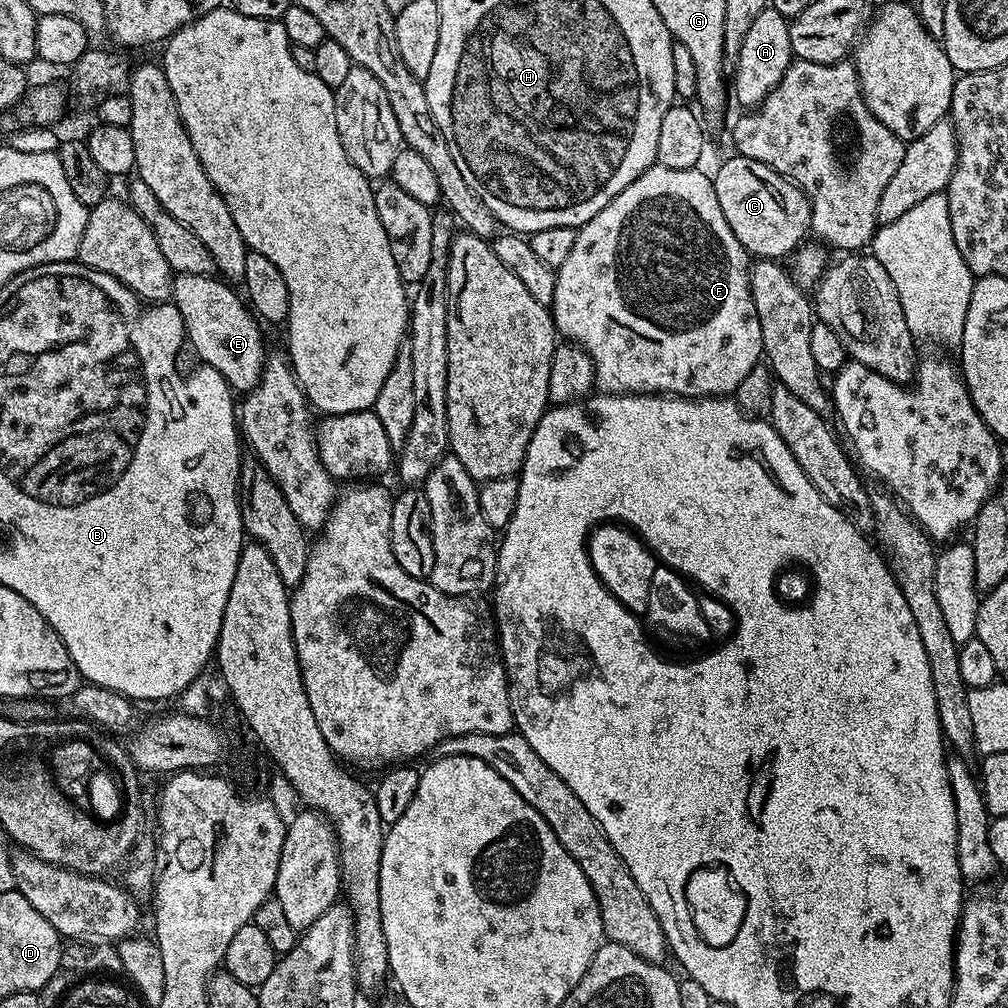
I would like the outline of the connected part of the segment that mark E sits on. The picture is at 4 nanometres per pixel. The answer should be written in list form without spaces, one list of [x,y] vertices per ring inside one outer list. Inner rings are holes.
[[[179,274],[172,281],[171,303],[176,305],[178,314],[182,314],[184,335],[190,348],[192,344],[193,350],[204,359],[201,361],[207,367],[218,370],[218,374],[222,374],[222,378],[226,378],[228,385],[237,393],[246,394],[259,382],[264,369],[266,351],[264,352],[263,330],[265,331],[265,329],[251,307],[242,299],[241,293],[239,291],[236,293],[232,288],[235,287],[231,283],[225,282],[215,275]]]

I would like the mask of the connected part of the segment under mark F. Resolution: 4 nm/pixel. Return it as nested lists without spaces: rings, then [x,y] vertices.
[[[653,164],[651,168],[646,169],[638,178],[634,178],[634,182],[630,186],[626,186],[626,190],[622,190],[618,195],[610,201],[606,206],[602,206],[602,210],[598,210],[598,214],[594,214],[594,218],[590,218],[590,222],[581,224],[576,238],[574,247],[570,250],[570,254],[566,257],[566,262],[562,262],[562,266],[556,269],[556,285],[554,286],[554,302],[550,306],[552,320],[556,324],[557,333],[565,341],[584,348],[590,358],[594,362],[594,370],[596,371],[595,387],[601,393],[611,394],[613,396],[622,396],[631,394],[634,396],[651,396],[653,394],[667,394],[669,396],[686,396],[689,398],[699,398],[701,396],[718,396],[727,397],[729,394],[735,393],[738,382],[742,382],[742,378],[746,378],[746,374],[750,374],[750,370],[754,370],[754,366],[761,363],[764,355],[764,347],[762,346],[762,326],[758,322],[758,310],[754,310],[754,298],[750,294],[750,278],[748,277],[748,269],[750,267],[750,257],[745,252],[742,242],[738,242],[738,238],[734,238],[734,230],[730,230],[730,225],[726,223],[726,218],[722,214],[722,206],[718,206],[718,194],[714,194],[714,186],[712,185],[712,176],[709,173],[700,172],[699,167],[690,170],[670,170],[661,164]]]

